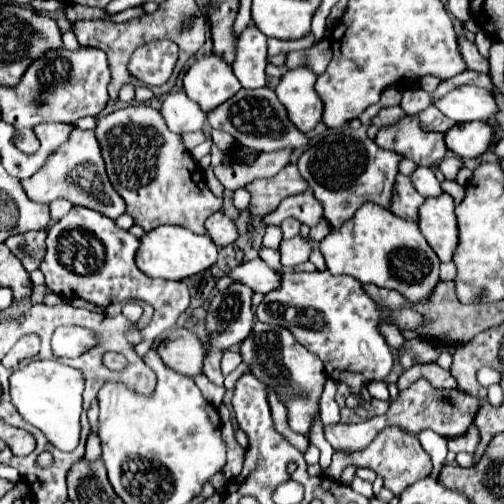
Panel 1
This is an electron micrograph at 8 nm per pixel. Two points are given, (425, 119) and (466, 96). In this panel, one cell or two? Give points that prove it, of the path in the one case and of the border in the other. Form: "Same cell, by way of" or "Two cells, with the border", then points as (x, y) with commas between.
Two cells, with the border (435, 105), (438, 109), (440, 109), (442, 113), (444, 113), (446, 117), (449, 117), (449, 120), (455, 121), (457, 124)

